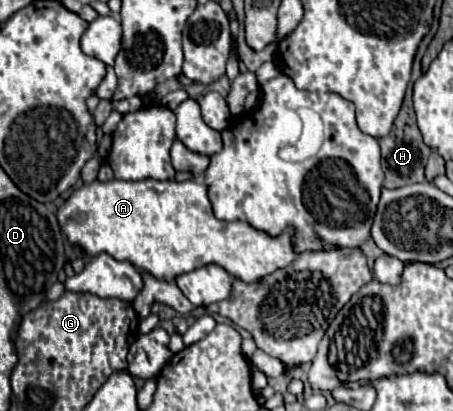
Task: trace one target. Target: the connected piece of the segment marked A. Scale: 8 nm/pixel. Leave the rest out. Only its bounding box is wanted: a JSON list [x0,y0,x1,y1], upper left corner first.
[58,180,296,282]

